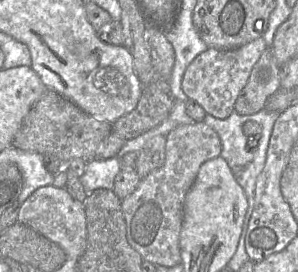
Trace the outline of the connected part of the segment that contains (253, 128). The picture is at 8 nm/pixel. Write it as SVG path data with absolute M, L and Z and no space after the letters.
M262 109L252 115L240 115L236 111L233 111L226 119L218 119L206 114L203 120L219 135L221 140L220 156L227 162L232 171L239 174L235 179L237 179L237 183L242 187L247 197L248 207L244 216L239 242L241 242L241 237L245 237L246 235L254 207L256 180L264 168L272 129L280 114L281 112L266 109Z

